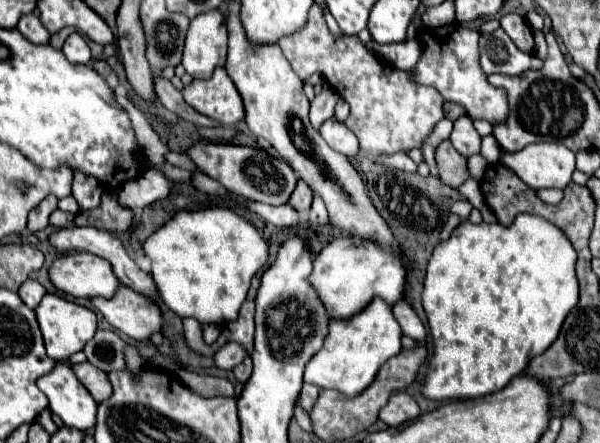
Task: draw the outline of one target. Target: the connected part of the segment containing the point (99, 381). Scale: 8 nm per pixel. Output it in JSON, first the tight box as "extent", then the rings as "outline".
{"extent":[74,362,112,404],"outline":[[[84,362],[84,364],[76,364],[74,366],[74,372],[78,376],[78,380],[86,386],[86,390],[92,394],[92,398],[100,404],[102,400],[110,398],[112,394],[112,386],[110,386],[110,380],[108,380],[108,374],[98,370],[96,366],[92,366],[90,362]]]}

